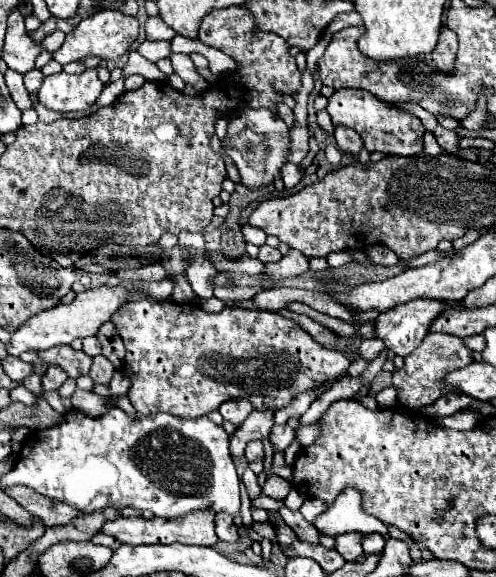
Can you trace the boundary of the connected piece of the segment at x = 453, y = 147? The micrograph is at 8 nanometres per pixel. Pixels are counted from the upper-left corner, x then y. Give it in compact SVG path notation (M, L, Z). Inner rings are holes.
M437 126L433 134L435 134L435 138L437 138L439 146L441 146L441 148L445 148L447 152L457 152L457 150L459 150L459 146L457 146L459 136L457 136L453 130L445 130L443 126Z

